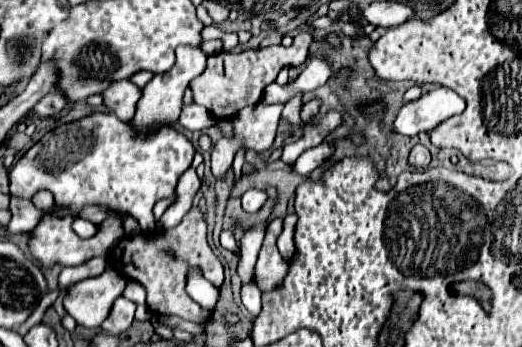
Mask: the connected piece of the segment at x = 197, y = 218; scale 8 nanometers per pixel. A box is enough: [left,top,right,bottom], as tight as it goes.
[111,207,223,323]

